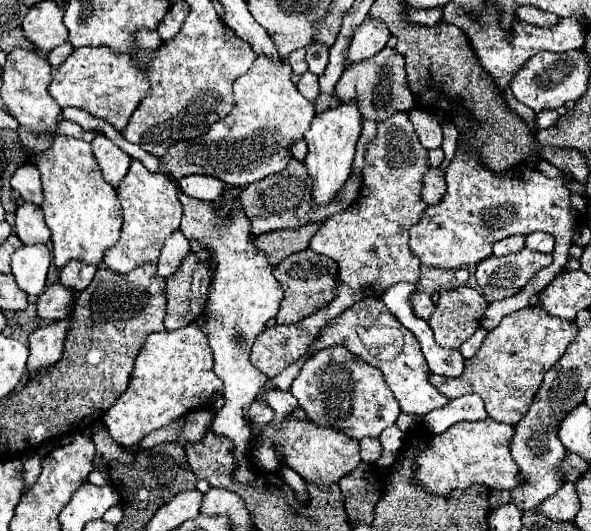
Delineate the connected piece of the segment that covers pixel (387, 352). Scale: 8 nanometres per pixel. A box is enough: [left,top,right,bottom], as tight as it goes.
[259,298,449,416]

